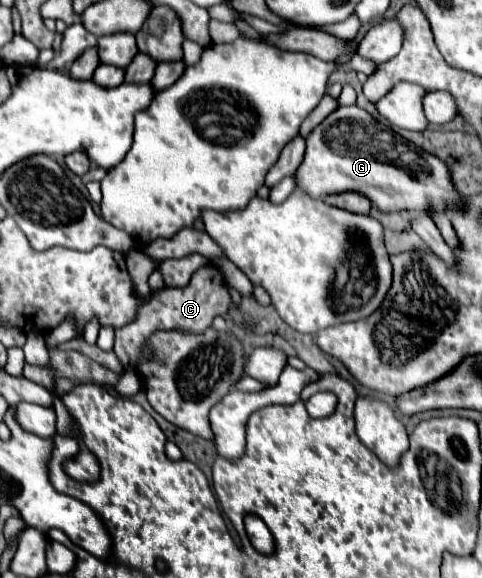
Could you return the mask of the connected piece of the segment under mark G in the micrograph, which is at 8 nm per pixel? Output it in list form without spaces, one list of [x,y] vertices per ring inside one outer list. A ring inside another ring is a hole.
[[[342,106],[334,110],[312,130],[306,138],[304,162],[296,170],[296,186],[316,200],[330,194],[360,192],[382,212],[448,212],[456,210],[456,202],[462,198],[452,184],[448,166],[438,156],[404,140],[358,106]]]

